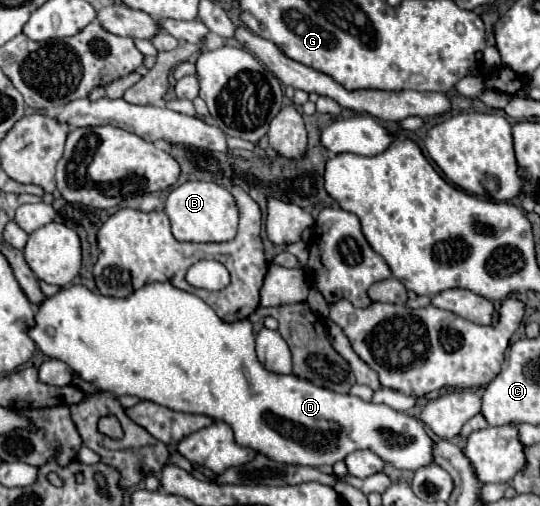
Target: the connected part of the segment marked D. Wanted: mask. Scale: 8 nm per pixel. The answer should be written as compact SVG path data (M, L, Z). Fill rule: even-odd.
M151 283L147 287L141 287L139 291L135 291L133 295L129 295L127 299L111 299L105 295L97 295L93 291L89 291L83 285L71 285L71 287L63 287L55 297L47 297L41 307L35 313L35 327L29 329L29 337L37 343L37 347L53 359L61 359L65 361L81 379L97 385L103 391L111 391L115 395L135 395L139 399L147 399L153 401L157 405L169 407L173 411L181 411L181 413L191 413L191 415L207 415L215 421L223 421L227 423L233 433L235 433L235 443L241 447L249 447L257 453L267 455L269 459L277 461L277 463L287 463L287 465L297 465L297 467L323 467L323 465L335 465L337 461L343 461L349 453L357 451L357 449L369 449L375 455L379 455L385 463L395 465L397 469L409 469L409 471L417 471L419 467L425 467L427 463L431 463L431 443L433 439L425 433L425 427L419 423L419 419L395 411L387 405L375 405L375 403L367 403L361 401L359 397L353 395L341 395L341 393L331 393L323 387L315 387L311 381L299 379L295 375L279 375L273 371L267 371L261 361L255 355L255 337L253 337L253 325L243 319L243 321L235 321L235 323L225 323L217 317L217 313L205 303L201 301L197 295L175 289L171 283Z

